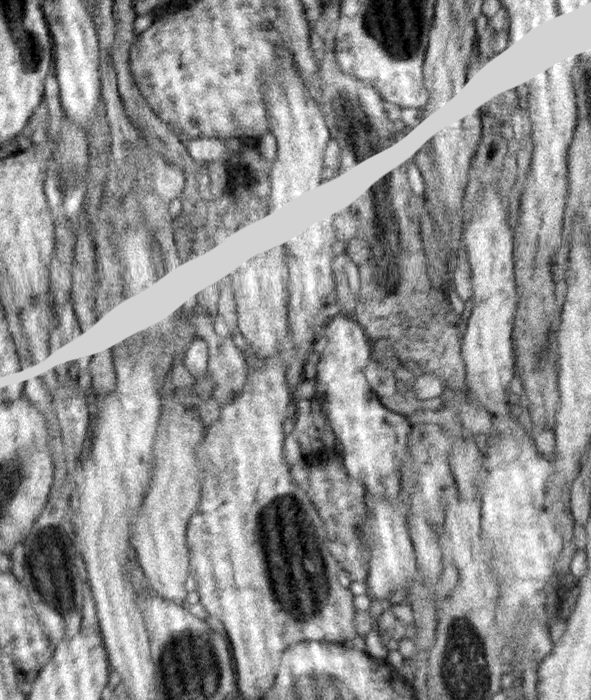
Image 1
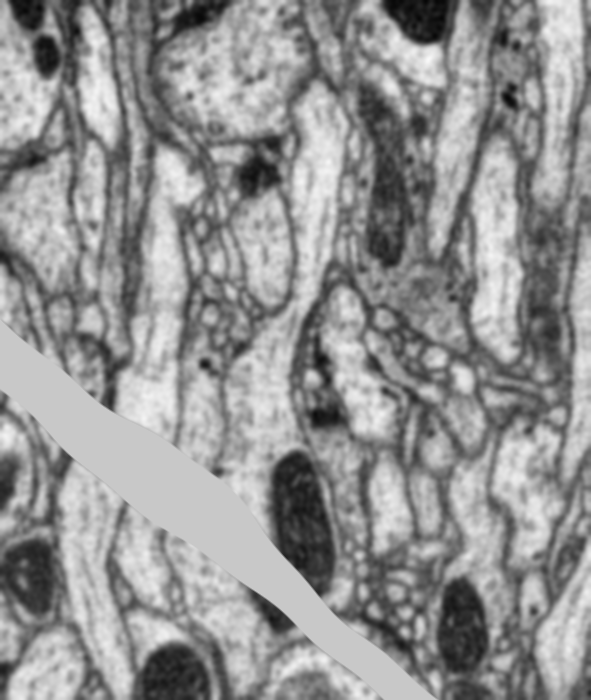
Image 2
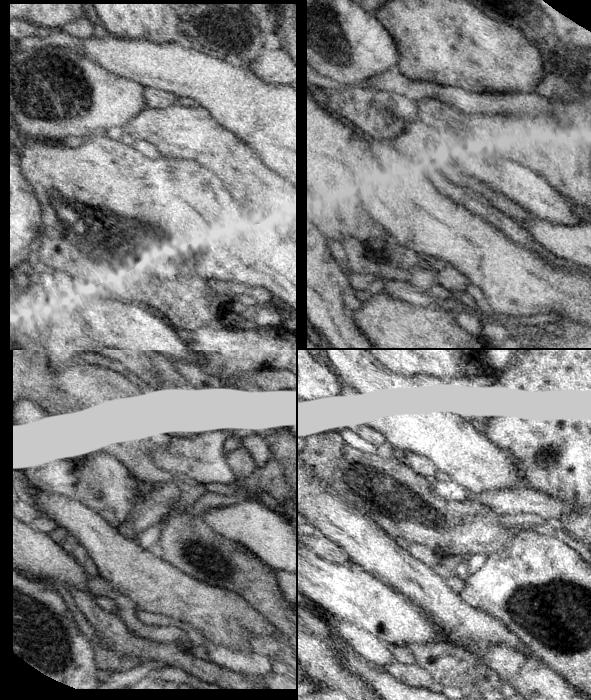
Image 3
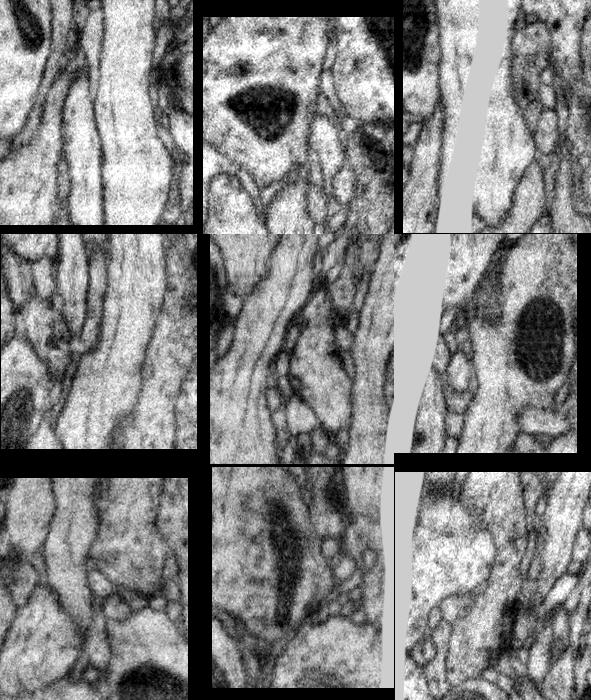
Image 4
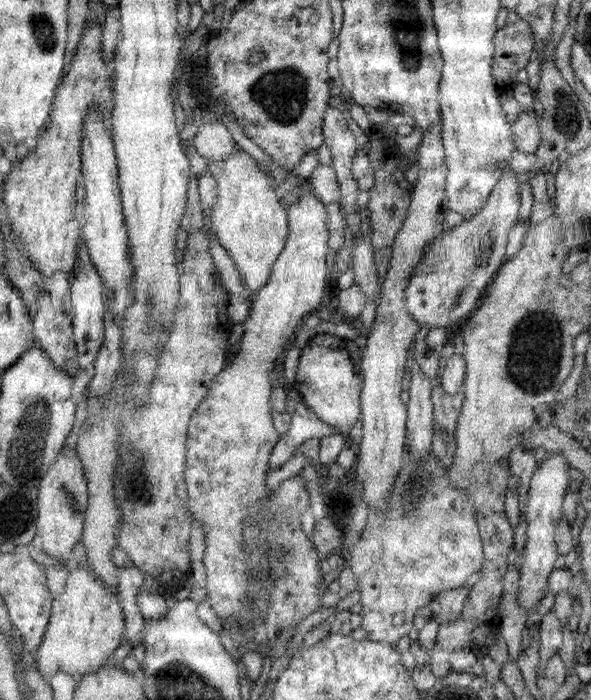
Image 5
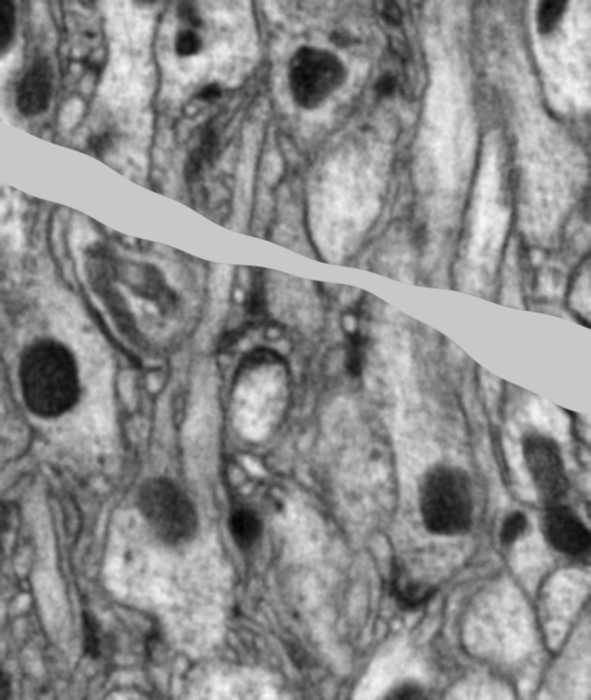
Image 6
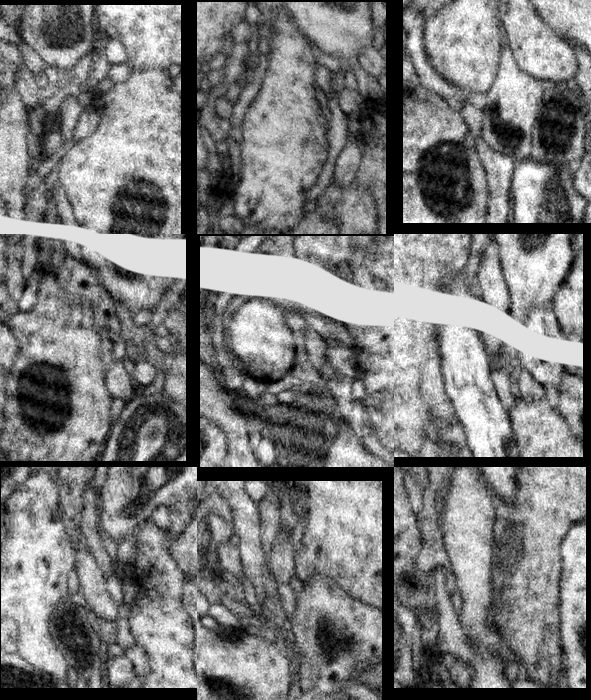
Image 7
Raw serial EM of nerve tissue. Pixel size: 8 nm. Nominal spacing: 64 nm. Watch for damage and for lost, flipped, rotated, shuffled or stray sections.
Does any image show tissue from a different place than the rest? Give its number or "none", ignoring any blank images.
none

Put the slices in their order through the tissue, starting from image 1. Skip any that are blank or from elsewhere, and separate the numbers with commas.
1, 2, 3, 4, 5, 6, 7

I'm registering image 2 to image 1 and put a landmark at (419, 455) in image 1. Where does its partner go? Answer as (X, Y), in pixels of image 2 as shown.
(423, 425)

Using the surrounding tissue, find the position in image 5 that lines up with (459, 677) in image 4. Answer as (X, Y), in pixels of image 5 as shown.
(446, 671)

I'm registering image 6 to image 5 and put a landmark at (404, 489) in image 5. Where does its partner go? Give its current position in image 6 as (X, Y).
(180, 506)

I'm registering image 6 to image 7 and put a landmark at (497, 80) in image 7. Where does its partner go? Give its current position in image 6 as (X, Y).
(518, 573)

